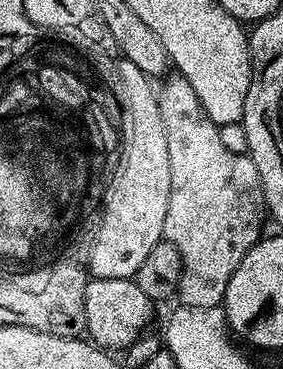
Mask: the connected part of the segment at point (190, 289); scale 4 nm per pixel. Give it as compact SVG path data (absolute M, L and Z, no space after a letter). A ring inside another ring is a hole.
M175 72L163 84L158 95L161 124L165 124L165 140L169 144L171 181L163 236L181 256L183 271L177 298L182 305L193 308L222 307L229 276L237 272L245 252L264 233L261 176L257 176L257 164L253 164L250 154L234 154L225 148L219 127L201 108L201 100L197 100L189 80Z

